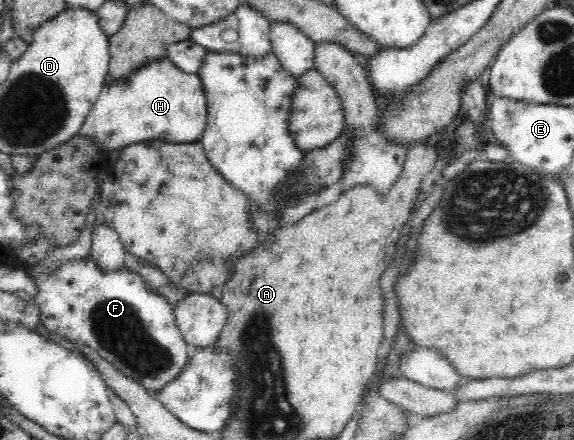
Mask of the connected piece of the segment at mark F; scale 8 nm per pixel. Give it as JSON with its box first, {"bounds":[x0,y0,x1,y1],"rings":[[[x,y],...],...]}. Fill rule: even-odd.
{"bounds":[34,258,189,396],"rings":[[[92,258],[88,259],[88,261],[76,259],[65,265],[59,266],[57,271],[51,275],[38,275],[35,283],[39,291],[34,301],[40,306],[40,311],[42,311],[42,325],[46,326],[51,333],[62,339],[65,344],[74,342],[79,344],[79,346],[86,345],[90,347],[92,351],[98,353],[98,355],[106,359],[108,363],[112,363],[112,366],[118,369],[124,377],[128,377],[128,379],[142,384],[146,392],[154,393],[154,396],[156,396],[165,384],[179,377],[179,374],[188,366],[189,356],[188,353],[186,353],[187,344],[176,325],[173,306],[163,296],[155,295],[152,291],[148,291],[146,285],[144,285],[144,279],[142,279],[138,273],[130,271],[126,266],[115,273],[102,273],[102,271],[94,265]]]}

